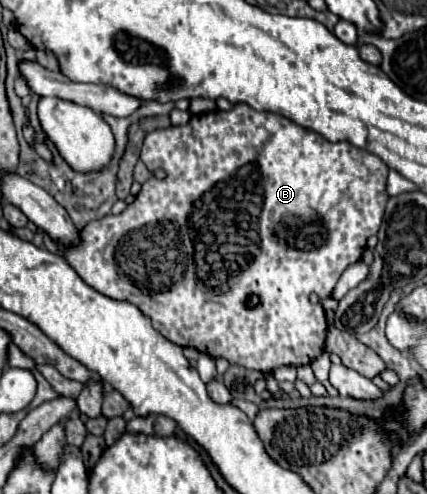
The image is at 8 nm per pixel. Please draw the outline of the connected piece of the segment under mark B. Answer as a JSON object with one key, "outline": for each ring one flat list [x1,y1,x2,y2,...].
{"outline":[[234,104,232,110,224,112,224,110,214,110,214,112,206,112,206,114,196,114,190,118,188,124,184,126,170,126,170,128,160,128,160,130,154,130,150,134,146,134,144,138,144,144,142,144,142,150,140,150,140,160,146,164,148,170,158,170,162,168,166,172,166,178,164,180,156,180,156,178,150,178,142,184,138,196,134,198,132,204,126,206,124,212,120,214,108,214,100,220,92,220,88,222,82,230,78,230,78,236,80,236,80,242,74,244,74,246,62,246,58,242,58,246,62,248,62,254,64,254,64,260,76,270,76,274,80,274,80,278,84,278,84,282,88,282,88,286,92,286,94,290,100,290,104,296,110,296,110,298,116,298,116,300,128,300,136,306,140,306,140,310,152,318,152,326,168,340,172,340,174,344,178,346,192,346,196,348,198,352,204,352,208,356,214,356,214,358,226,358,230,364,238,364,238,366,244,366,244,368,250,368,250,370,260,370,260,372,270,372,278,366,304,366,304,364,310,364,314,358,318,358,324,350,324,340,326,340,326,332,328,332,328,324,326,324,326,314,324,314,324,306,320,304,322,298,328,298,330,292,334,290,340,274,354,262,358,262,362,258,362,252,366,248,366,240,376,234,380,230,380,224,382,224,382,218,384,218,384,208,386,208,386,202,388,202,388,192,386,192,386,178,388,178,388,166,384,166,384,162,380,162,380,158,376,158,374,154,368,154,366,150,356,150,356,146,352,144,346,144,346,142,324,142,324,138,320,138,320,134,312,132,312,130,304,130,302,126,296,126,296,122,288,120,288,118,280,118,278,114,260,114,258,110,252,110,252,106,248,104]]}

